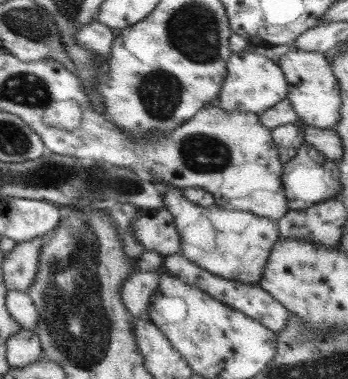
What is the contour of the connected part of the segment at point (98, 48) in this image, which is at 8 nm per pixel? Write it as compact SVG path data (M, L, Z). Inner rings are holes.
M96 19L89 22L89 26L81 26L75 34L75 41L84 48L90 48L96 56L100 56L104 62L108 62L111 52L111 44L115 39L112 29L109 26L96 22Z

